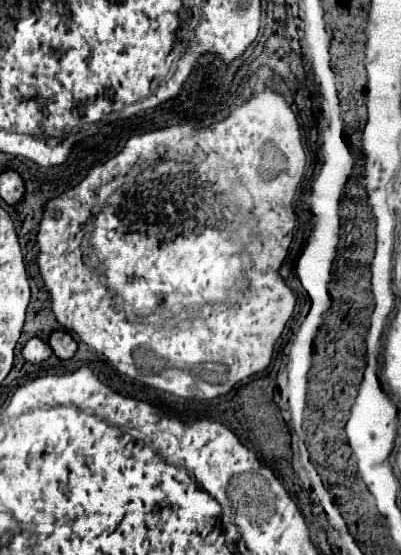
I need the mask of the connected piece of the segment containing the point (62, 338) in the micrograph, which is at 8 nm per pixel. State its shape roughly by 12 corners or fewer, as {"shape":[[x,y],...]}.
{"shape":[[63,331],[51,333],[49,345],[63,361],[77,351],[77,341]]}

